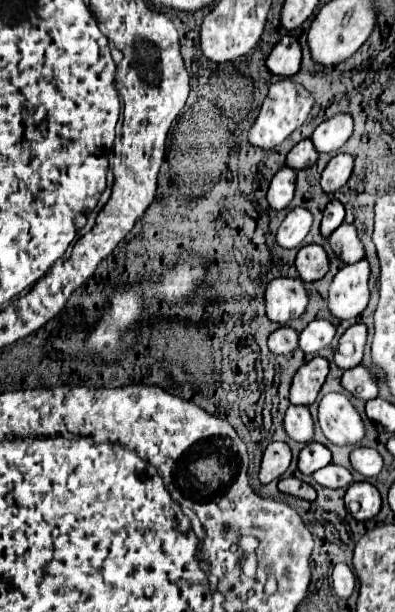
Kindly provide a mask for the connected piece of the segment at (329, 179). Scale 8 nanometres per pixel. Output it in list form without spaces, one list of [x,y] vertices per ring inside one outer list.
[[[336,154],[322,172],[320,184],[324,192],[334,192],[342,188],[348,182],[352,170],[354,170],[354,158],[350,154]]]

